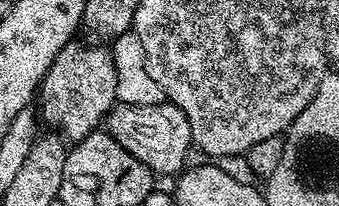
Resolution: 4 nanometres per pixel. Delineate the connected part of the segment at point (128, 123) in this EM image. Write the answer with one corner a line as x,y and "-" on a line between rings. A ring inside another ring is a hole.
117,103
109,110
106,132
112,136
134,159
145,165
151,173
171,178
185,168
188,152
193,152
190,119
182,115
178,106
171,103
154,105
129,105

